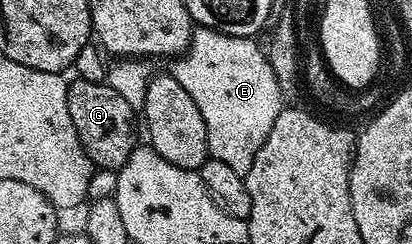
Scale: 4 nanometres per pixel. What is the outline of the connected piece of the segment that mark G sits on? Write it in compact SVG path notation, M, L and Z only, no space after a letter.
M74 77L67 82L66 92L68 93L68 114L72 116L72 125L76 125L80 145L88 153L90 162L94 164L95 168L103 171L118 172L128 161L129 155L133 153L136 146L136 140L134 140L135 108L130 107L128 101L124 101L124 97L120 97L120 93L116 93L116 89L112 89L107 82L97 83Z

